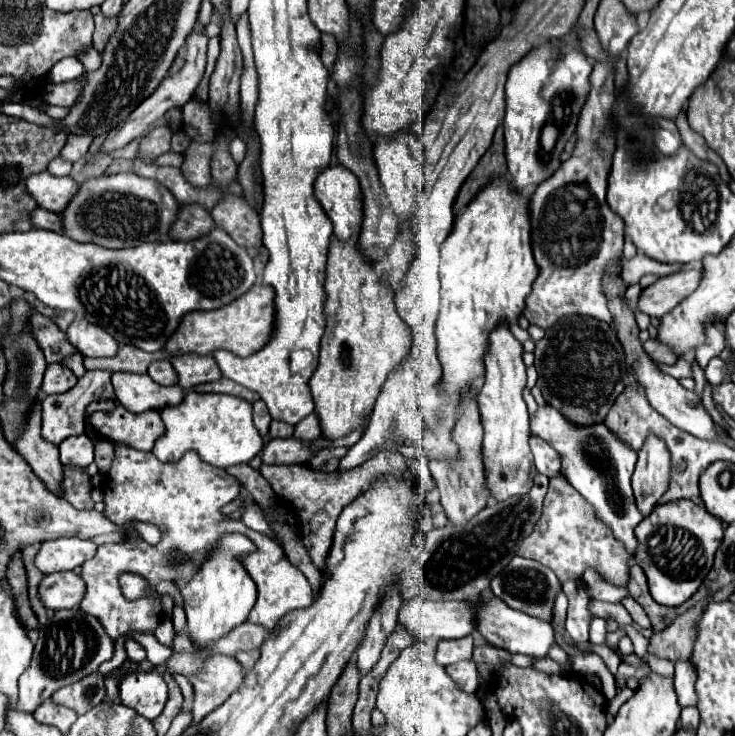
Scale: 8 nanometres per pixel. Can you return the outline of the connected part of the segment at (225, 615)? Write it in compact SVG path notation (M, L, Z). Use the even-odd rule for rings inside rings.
M243 533L221 535L221 539L213 543L209 555L205 557L193 579L185 587L181 587L183 607L187 613L187 633L199 647L211 645L213 641L225 637L231 629L247 621L249 611L253 609L253 603L257 599L257 587L243 567L243 557L253 553L255 549L255 543Z

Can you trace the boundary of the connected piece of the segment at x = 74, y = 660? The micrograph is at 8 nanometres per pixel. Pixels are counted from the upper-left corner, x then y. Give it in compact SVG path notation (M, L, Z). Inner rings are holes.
M81 609L55 611L39 629L39 641L35 645L31 665L19 679L19 699L15 709L23 713L35 713L35 709L57 689L95 673L103 661L113 657L113 649L115 643L109 639L109 635L105 635L101 623L97 623L97 619L91 615L85 615Z

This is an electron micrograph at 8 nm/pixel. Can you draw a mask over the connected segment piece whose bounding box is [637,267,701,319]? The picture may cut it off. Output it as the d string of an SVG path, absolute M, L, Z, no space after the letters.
M687 267L677 273L671 273L667 277L661 277L653 285L641 289L637 311L661 319L665 313L669 313L681 299L685 299L689 293L695 291L701 279L699 267Z

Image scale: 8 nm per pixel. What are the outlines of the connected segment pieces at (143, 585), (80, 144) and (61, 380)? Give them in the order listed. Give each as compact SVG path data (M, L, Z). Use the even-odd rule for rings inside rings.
M121 573L119 575L119 585L121 585L121 593L125 595L125 599L141 599L145 595L155 595L149 581L143 575L137 573Z
M73 135L73 137L69 137L67 139L67 145L61 151L61 157L67 159L67 161L71 161L71 163L75 163L83 155L87 155L91 141L93 141L93 137L89 137L89 135L81 135L81 137L79 135Z
M47 365L45 371L45 379L43 379L43 393L45 395L53 395L53 393L65 393L69 391L73 385L77 383L77 377L73 375L73 371L69 371L65 365Z

